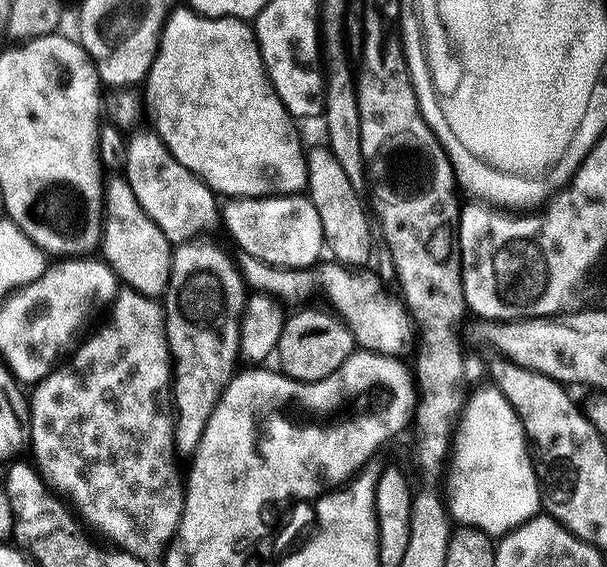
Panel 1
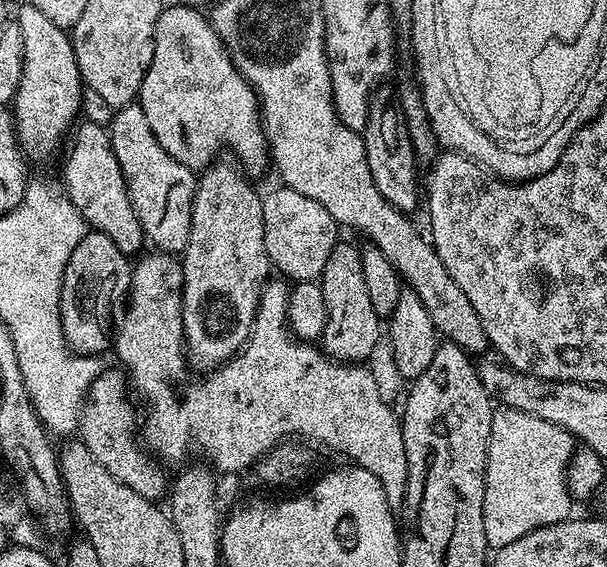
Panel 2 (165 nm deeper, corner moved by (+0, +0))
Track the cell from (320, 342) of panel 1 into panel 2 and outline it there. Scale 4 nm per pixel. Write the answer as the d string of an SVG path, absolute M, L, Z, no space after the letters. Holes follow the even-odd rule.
M344 242L337 243L326 258L326 266L318 277L321 298L327 316L324 322L322 351L325 356L341 362L364 362L376 348L376 339L382 336L382 320L377 316L366 290L360 270L357 249Z

